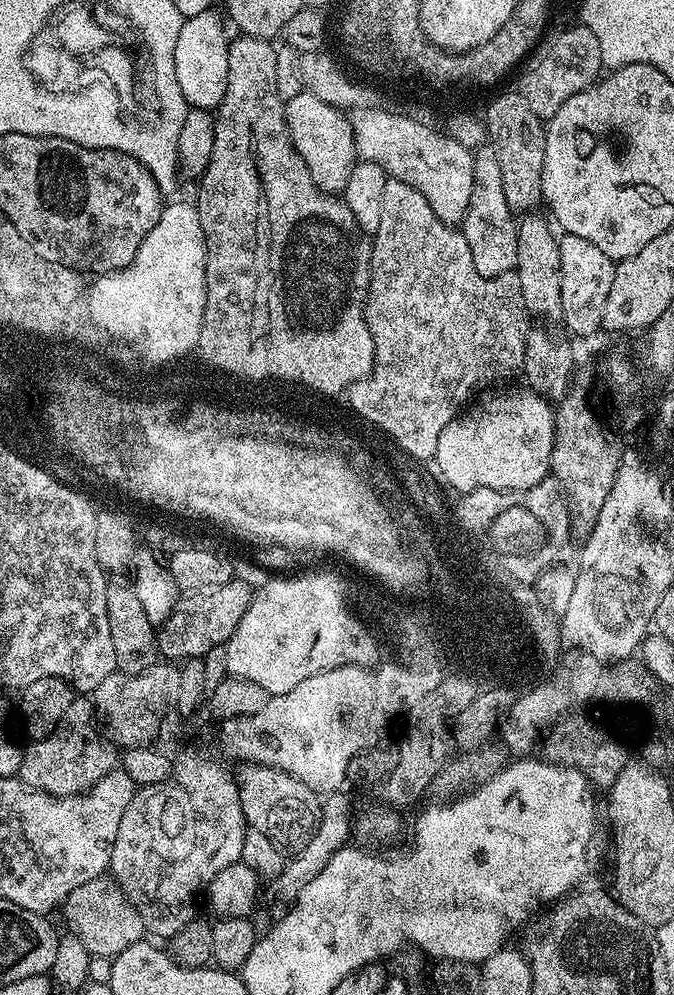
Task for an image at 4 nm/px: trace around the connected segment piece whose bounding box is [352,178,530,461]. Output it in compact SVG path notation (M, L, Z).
M389 178L382 193L382 218L372 240L372 277L364 318L374 338L375 377L352 392L356 408L377 424L383 424L417 456L429 461L438 450L438 434L477 395L476 387L484 388L515 372L517 375L524 367L530 315L523 304L516 272L482 278L474 270L474 258L470 258L470 246L466 246L463 231L443 224L438 214L430 210L430 202L426 202L423 194L401 180Z

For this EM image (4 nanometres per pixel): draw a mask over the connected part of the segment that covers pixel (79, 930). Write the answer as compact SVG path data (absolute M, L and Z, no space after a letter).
M105 874L78 886L62 902L62 913L68 919L71 935L77 936L82 946L93 956L111 958L117 956L126 946L145 939L146 931L142 918L135 912L111 875Z

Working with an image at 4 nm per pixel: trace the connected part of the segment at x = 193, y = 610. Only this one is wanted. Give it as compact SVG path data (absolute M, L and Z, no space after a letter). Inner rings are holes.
M234 578L217 588L181 595L170 618L159 625L156 634L159 655L168 662L184 662L189 657L203 658L210 650L227 644L242 620L242 614L246 614L246 606L250 606L252 593L251 587L247 588L240 578Z

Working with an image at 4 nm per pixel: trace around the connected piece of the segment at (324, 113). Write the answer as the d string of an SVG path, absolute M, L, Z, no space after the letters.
M307 90L286 101L284 117L292 145L296 147L302 162L306 162L310 178L314 178L323 192L343 193L346 182L350 182L352 167L358 163L351 119L341 109Z

